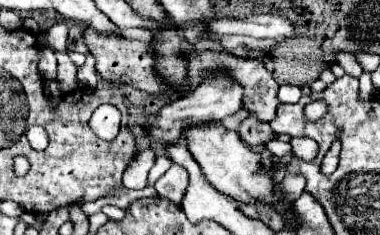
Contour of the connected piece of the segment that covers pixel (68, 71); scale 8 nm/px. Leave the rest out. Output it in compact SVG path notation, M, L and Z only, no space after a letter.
M57 54L57 62L59 62L59 70L57 70L57 82L61 92L71 92L77 88L77 66L69 60L69 56L65 54Z

